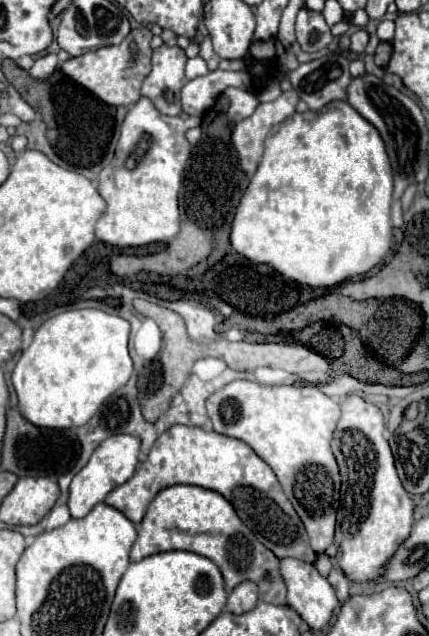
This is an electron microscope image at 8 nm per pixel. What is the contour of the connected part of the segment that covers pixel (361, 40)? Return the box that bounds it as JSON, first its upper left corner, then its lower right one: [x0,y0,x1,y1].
[350,29,370,55]

